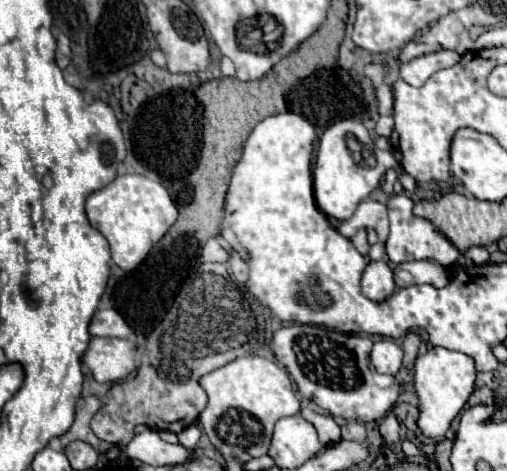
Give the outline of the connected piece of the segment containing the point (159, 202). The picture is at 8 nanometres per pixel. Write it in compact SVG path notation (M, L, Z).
M119 175L113 183L87 197L87 219L109 241L111 259L123 271L131 271L175 223L177 207L161 183L145 175Z

